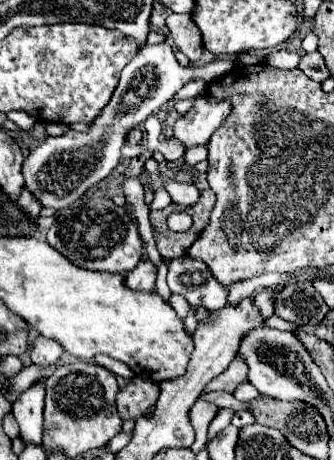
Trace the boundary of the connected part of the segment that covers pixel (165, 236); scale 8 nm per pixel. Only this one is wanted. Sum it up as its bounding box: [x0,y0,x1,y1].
[150,203,202,259]

